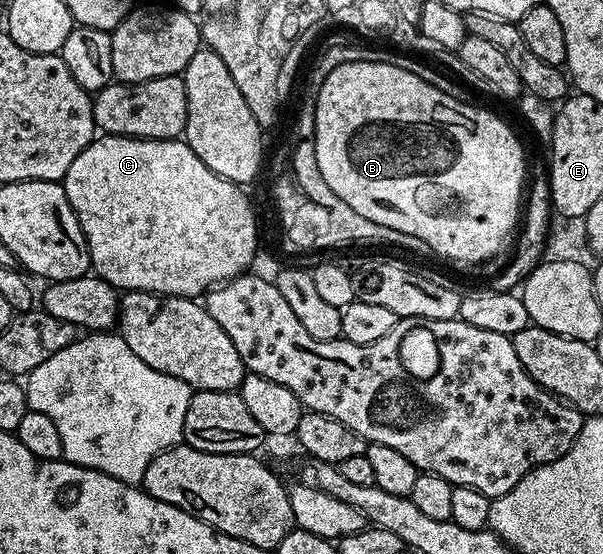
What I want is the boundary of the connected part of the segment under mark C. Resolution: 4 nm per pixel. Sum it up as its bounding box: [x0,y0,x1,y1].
[63,134,257,299]

